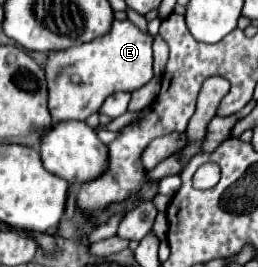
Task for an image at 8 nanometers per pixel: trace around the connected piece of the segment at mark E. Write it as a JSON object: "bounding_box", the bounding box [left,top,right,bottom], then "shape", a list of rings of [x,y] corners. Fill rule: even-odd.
{"bounding_box":[43,19,153,121],"shape":[[[129,19],[113,21],[111,31],[83,45],[49,51],[43,65],[47,79],[47,107],[55,121],[85,121],[101,103],[117,91],[135,91],[153,79],[153,37],[137,29]]]}

